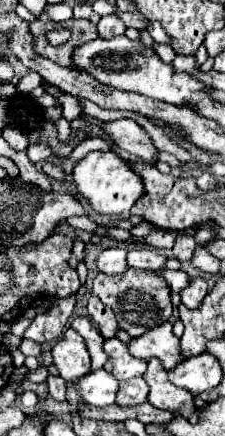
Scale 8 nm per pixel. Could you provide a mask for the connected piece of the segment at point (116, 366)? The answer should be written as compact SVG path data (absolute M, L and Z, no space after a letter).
M117 338L105 340L103 348L105 348L105 354L109 356L109 360L103 368L109 374L113 374L117 380L129 380L135 376L143 376L143 372L147 370L147 362L133 358L121 340L117 340Z

